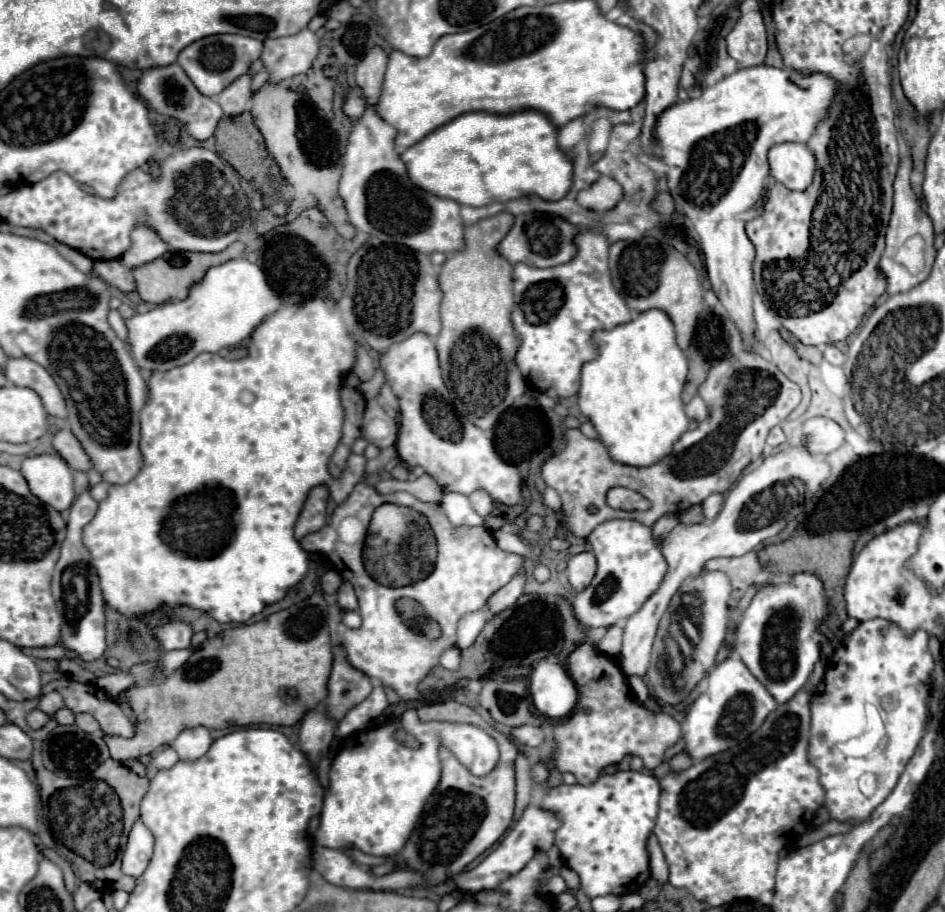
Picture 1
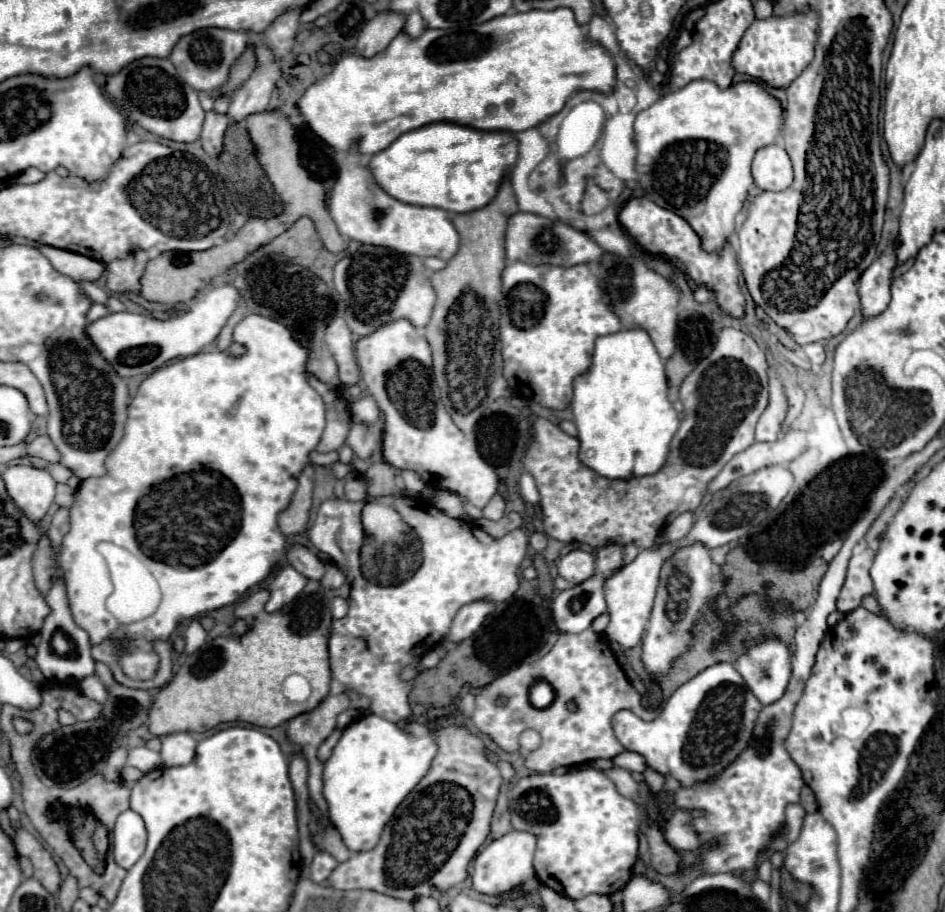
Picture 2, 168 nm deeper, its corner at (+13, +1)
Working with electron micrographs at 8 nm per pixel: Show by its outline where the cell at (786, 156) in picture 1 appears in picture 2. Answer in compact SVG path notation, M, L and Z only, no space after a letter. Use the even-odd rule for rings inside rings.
M765 146L757 150L751 168L753 180L761 190L785 190L793 182L793 166L789 154L781 146Z

